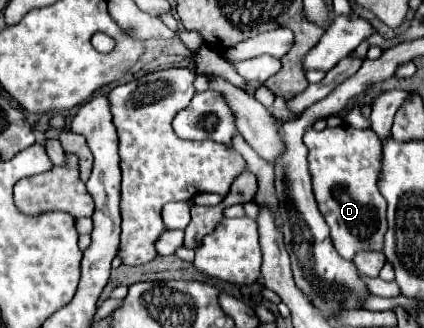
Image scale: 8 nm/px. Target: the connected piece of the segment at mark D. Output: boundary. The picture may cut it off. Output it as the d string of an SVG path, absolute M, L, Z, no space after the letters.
M343 123L339 127L325 127L323 131L309 127L303 135L303 143L309 151L307 161L313 195L329 225L337 253L351 261L357 251L381 251L383 235L387 231L387 201L377 187L381 171L381 139L371 133L371 129L355 129Z

